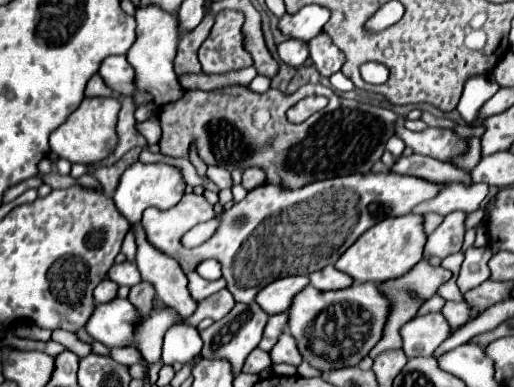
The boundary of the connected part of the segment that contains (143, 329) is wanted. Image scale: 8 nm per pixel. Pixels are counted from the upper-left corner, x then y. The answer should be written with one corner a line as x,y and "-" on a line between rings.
116,299
116,301
110,301
108,305
96,305
96,313
92,313
92,321
88,321
86,331
96,341
104,343
110,349
114,349
114,347
136,347
148,363
156,363
156,361
160,361
160,355
162,355
164,333
172,325
182,323
182,321
184,321
182,315
176,309
170,309
170,305
164,305
162,309
152,307
148,319
142,321
140,311
128,299

